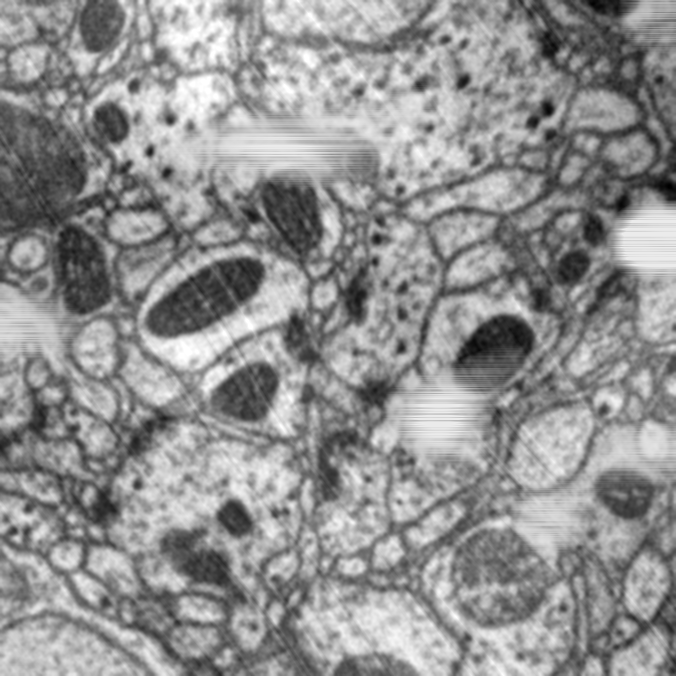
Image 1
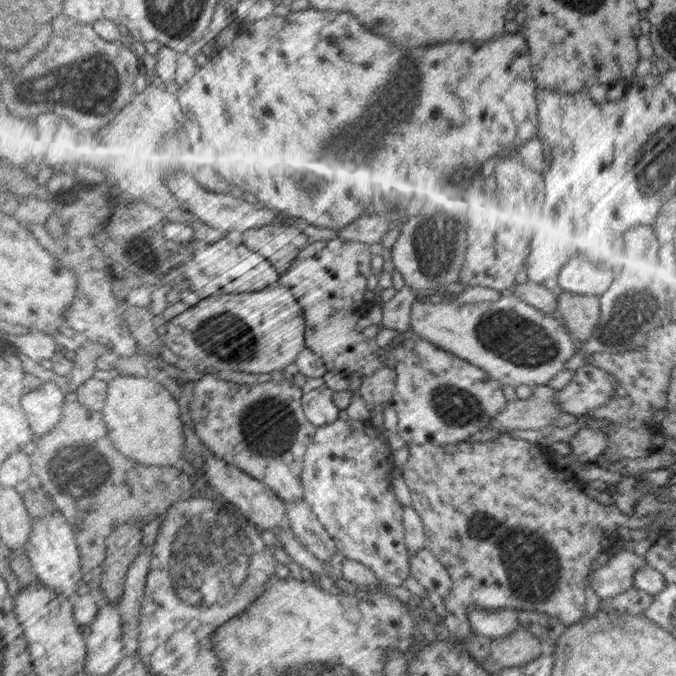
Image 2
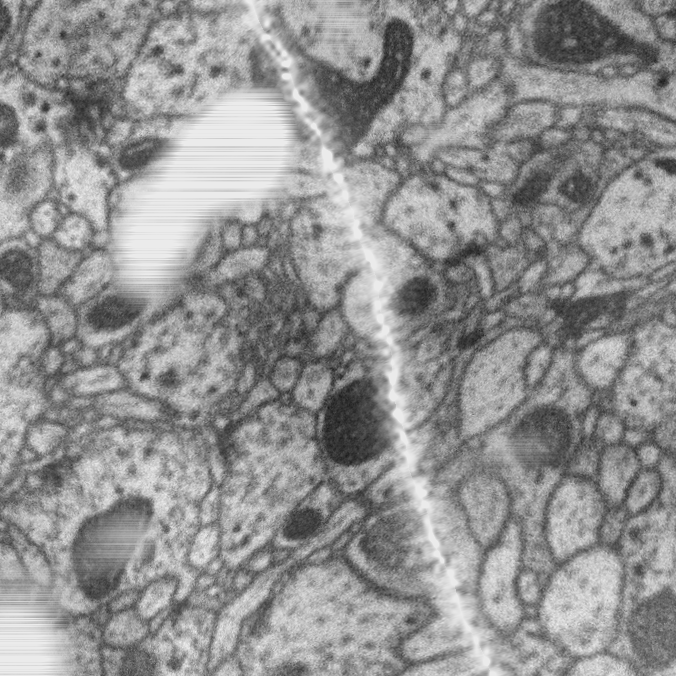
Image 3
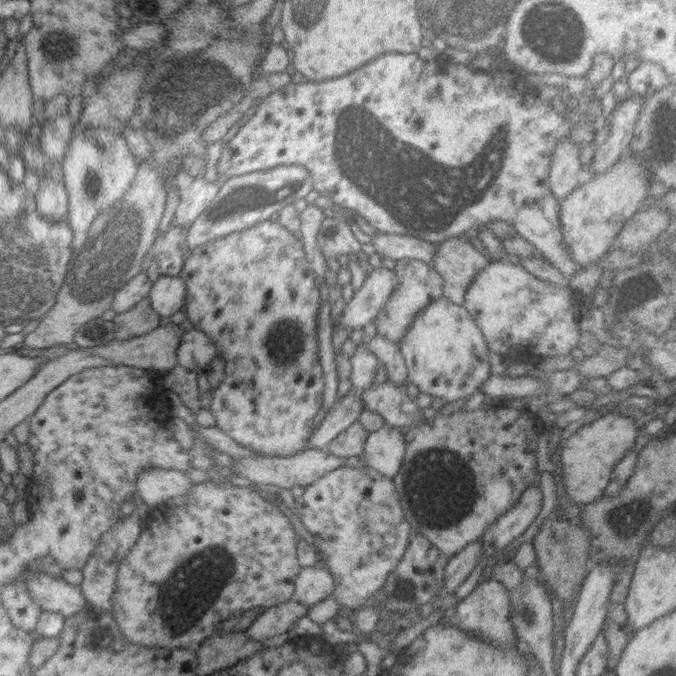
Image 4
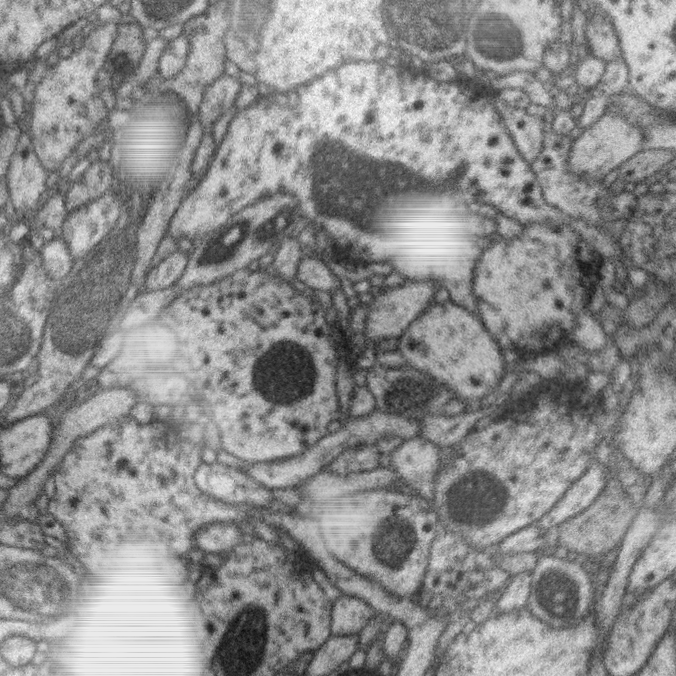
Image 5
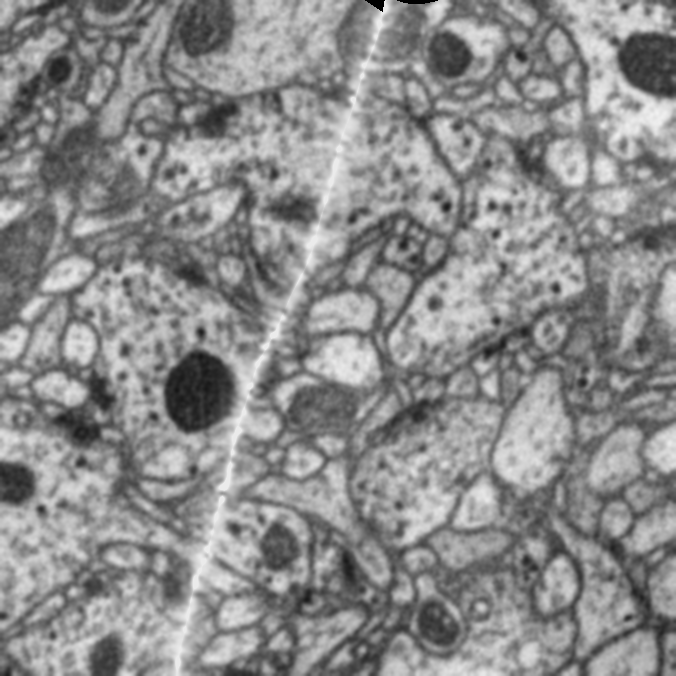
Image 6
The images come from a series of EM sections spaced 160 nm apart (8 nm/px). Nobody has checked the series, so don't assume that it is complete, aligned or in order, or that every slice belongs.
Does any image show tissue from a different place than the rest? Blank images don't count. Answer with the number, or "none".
none

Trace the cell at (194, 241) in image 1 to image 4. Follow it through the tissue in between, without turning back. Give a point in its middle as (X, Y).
(154, 351)

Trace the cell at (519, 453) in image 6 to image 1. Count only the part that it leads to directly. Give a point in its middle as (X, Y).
(549, 448)

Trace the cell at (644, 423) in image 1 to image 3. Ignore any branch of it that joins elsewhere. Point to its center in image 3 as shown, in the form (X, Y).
(600, 361)

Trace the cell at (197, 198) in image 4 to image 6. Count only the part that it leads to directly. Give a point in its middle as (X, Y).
(67, 275)

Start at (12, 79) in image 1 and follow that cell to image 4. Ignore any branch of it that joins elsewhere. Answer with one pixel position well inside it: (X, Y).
(13, 98)

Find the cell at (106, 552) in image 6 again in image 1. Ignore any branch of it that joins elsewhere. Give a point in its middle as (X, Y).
(95, 396)

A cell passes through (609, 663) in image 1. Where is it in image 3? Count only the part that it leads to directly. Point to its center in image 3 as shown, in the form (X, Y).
(580, 614)

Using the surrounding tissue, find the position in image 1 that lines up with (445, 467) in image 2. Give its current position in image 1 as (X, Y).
(257, 456)

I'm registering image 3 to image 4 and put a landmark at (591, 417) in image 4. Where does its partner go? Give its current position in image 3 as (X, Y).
(508, 321)

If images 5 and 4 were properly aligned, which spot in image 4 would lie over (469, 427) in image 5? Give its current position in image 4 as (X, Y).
(428, 412)

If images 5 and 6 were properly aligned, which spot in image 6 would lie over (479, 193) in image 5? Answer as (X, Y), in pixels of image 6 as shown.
(420, 225)

